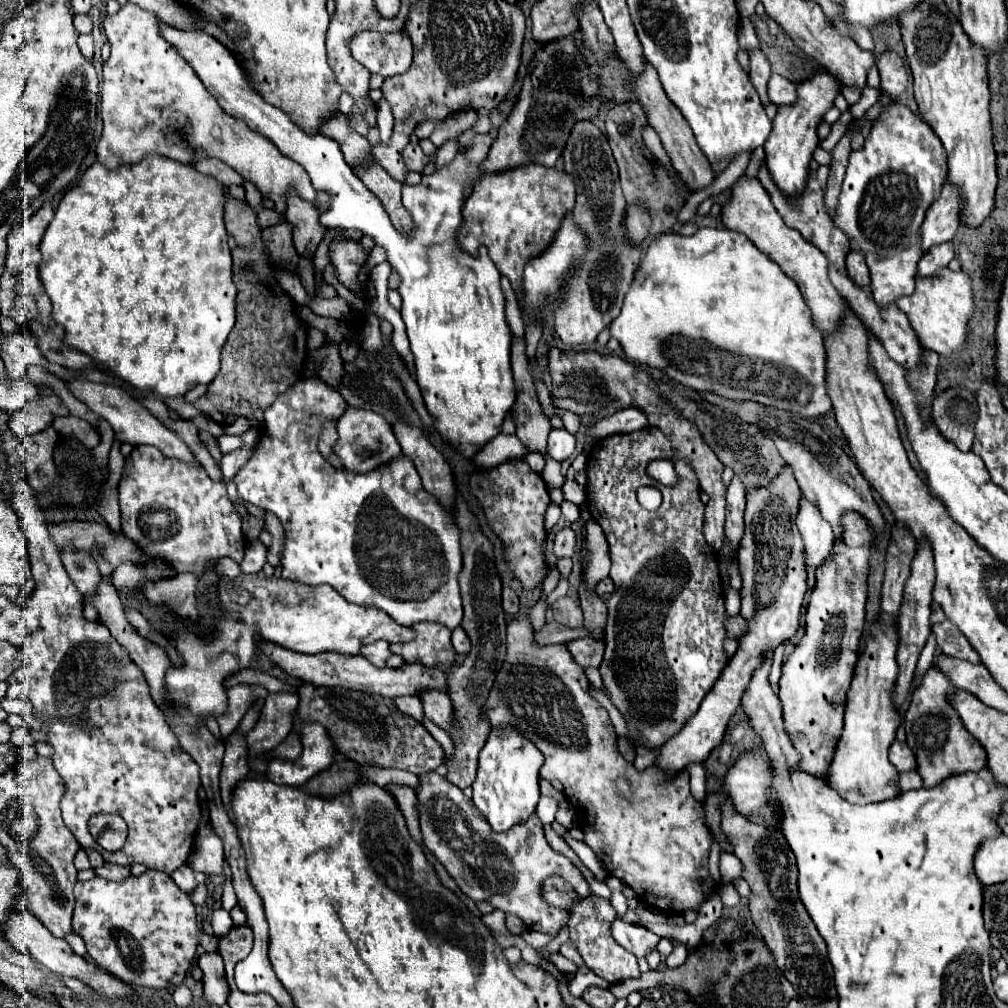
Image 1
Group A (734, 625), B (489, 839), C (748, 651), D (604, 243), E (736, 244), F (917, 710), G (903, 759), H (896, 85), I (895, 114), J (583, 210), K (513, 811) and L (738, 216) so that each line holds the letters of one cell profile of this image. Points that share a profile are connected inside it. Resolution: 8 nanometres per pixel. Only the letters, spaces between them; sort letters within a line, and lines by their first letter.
A
B
C
D J
E
F
G
H
I
K
L

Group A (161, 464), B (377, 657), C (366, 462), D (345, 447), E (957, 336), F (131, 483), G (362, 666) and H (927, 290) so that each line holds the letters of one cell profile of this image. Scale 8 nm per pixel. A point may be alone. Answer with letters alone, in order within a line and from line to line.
A F
B
C D
E H
G

